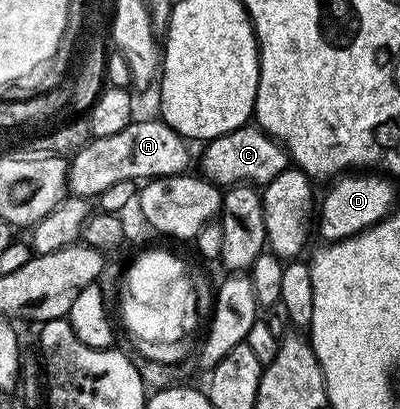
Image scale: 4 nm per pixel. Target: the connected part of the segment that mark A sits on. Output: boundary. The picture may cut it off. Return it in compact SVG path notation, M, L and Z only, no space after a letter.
M162 119L133 120L117 134L94 137L76 152L68 163L67 186L74 196L83 199L97 198L116 182L133 180L141 182L159 176L176 176L190 168L191 156L188 143L172 130Z

